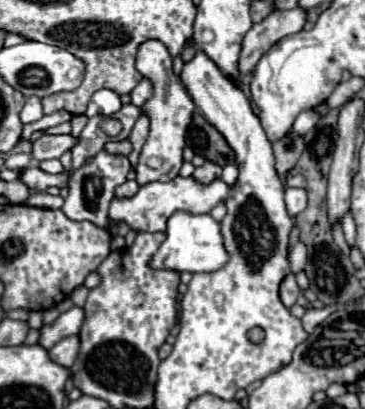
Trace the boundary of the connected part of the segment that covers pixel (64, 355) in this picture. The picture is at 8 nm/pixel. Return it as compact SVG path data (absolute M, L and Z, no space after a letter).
M72 335L72 337L64 337L62 341L58 341L52 349L50 349L50 357L52 361L64 365L64 367L72 367L76 355L78 355L78 349L80 349L80 339L78 335Z

